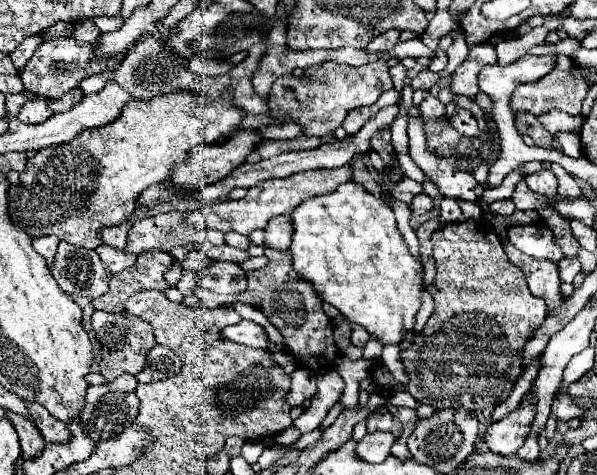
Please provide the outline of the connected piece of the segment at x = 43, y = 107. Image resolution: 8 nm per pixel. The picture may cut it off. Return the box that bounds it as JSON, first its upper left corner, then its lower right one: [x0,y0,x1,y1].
[20,100,52,124]

